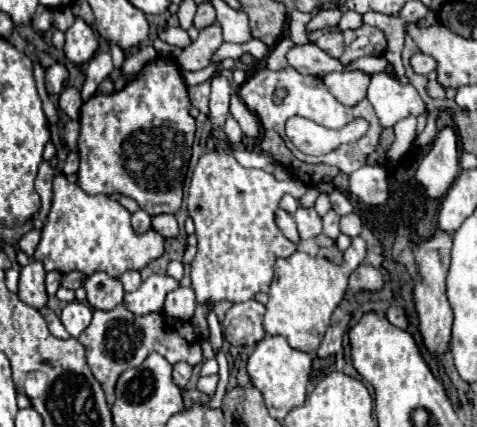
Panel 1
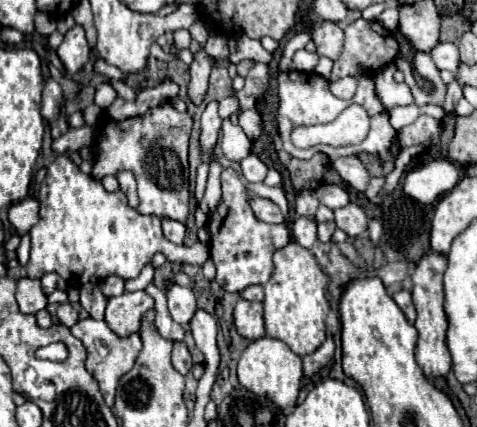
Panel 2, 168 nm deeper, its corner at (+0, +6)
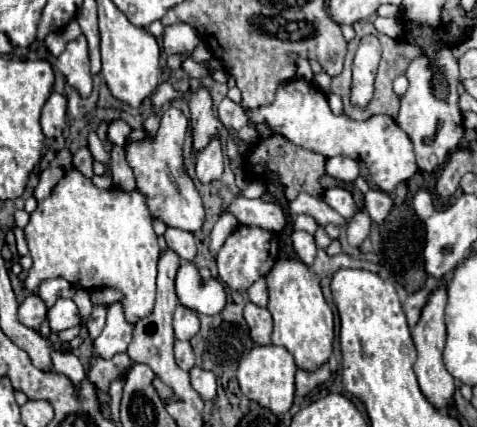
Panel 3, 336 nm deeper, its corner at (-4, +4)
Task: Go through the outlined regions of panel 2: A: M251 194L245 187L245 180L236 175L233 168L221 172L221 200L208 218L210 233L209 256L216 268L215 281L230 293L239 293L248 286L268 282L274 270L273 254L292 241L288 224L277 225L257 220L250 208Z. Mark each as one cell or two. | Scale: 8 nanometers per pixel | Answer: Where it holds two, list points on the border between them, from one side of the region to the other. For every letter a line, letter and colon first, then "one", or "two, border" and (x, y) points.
A: one

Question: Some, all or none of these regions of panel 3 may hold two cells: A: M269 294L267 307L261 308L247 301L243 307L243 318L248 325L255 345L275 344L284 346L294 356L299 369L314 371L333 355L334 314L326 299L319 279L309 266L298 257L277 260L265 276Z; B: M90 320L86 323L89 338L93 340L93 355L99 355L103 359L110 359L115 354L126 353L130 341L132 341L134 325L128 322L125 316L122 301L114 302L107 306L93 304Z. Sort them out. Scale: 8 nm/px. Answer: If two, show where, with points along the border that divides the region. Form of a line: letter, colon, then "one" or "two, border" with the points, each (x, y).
A: two, border (267, 307), (272, 318), (271, 342)
B: two, border (107, 307), (103, 328), (93, 341)

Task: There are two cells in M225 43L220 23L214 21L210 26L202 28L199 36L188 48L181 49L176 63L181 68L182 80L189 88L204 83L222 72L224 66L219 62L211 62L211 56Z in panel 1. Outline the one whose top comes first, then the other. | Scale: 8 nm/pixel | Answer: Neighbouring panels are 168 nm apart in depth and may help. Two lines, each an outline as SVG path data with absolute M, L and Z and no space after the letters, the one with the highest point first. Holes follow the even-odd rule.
M214 21L210 26L202 28L199 36L191 42L188 48L181 49L181 53L176 57L176 63L182 71L201 70L211 64L211 56L225 43L223 39L220 23Z
M211 62L210 65L206 66L206 68L202 68L201 70L181 70L180 73L182 74L182 80L184 80L184 84L190 88L191 86L196 86L196 84L204 83L205 81L213 78L213 76L216 74L221 73L223 68L224 66L222 66L220 62Z

